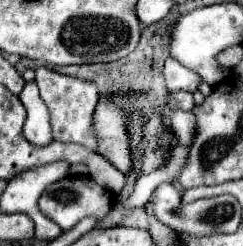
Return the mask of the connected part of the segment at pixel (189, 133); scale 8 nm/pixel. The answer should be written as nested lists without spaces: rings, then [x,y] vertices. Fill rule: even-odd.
[[[173,107],[169,111],[169,121],[171,121],[171,129],[177,137],[177,141],[181,145],[189,145],[191,139],[193,139],[193,115],[187,113],[187,111],[181,111],[177,107]]]

